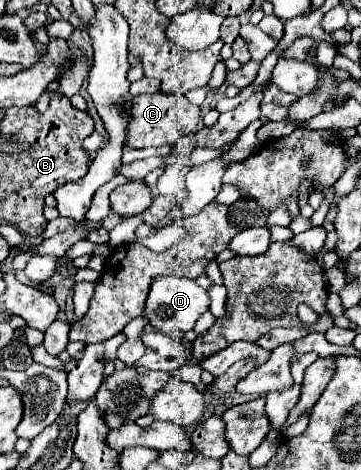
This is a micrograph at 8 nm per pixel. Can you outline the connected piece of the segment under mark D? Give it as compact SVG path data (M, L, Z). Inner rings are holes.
M162 276L152 282L144 316L150 318L150 324L166 334L172 332L188 332L194 328L196 320L208 310L210 298L204 288L200 288L194 280L188 278L176 278L176 276Z

